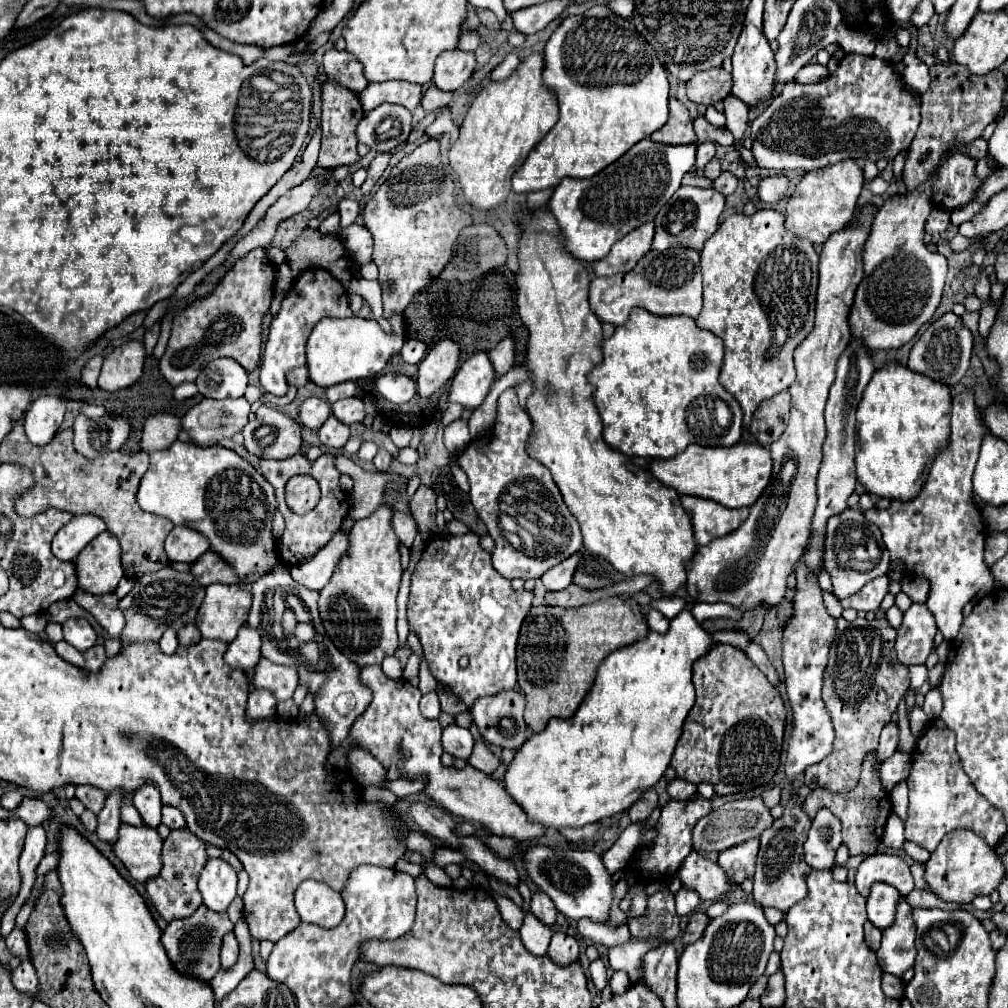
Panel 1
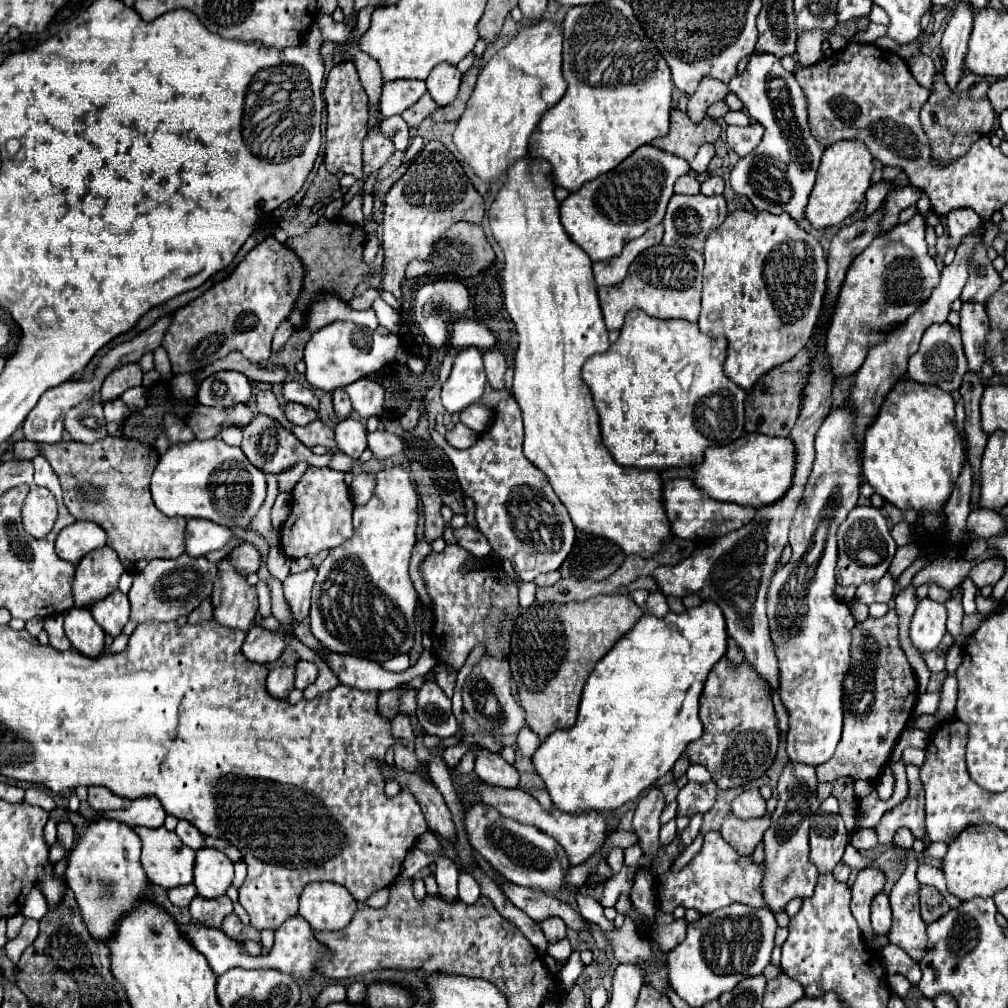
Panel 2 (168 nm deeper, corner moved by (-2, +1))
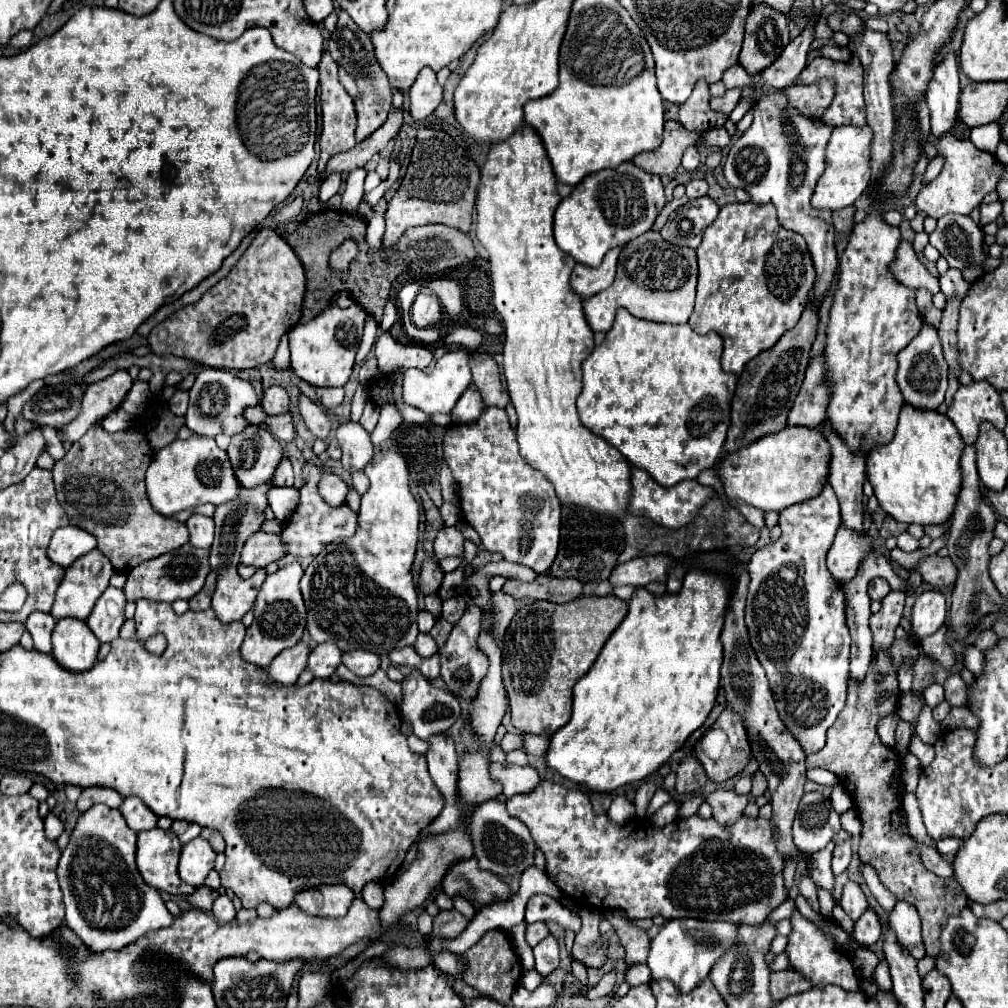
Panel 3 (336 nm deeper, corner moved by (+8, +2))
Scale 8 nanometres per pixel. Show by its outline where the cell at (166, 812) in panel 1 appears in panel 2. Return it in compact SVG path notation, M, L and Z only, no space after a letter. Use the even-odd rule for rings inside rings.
M180 820L176 826L176 834L178 838L192 850L200 850L204 846L204 836L198 832L198 828L194 828L190 822Z

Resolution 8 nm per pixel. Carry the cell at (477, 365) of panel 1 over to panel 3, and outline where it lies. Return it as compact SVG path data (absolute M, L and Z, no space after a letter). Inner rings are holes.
M462 349L448 351L442 359L436 361L436 367L430 375L424 375L420 369L406 369L404 371L404 401L422 409L424 413L450 413L460 399L460 395L470 387L472 373L468 367L468 355Z

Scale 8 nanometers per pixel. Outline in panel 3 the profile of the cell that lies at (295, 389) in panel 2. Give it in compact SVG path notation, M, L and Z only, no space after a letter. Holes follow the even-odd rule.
M300 395L298 397L298 411L300 411L306 427L318 439L326 439L328 437L328 433L330 433L330 421L326 417L326 411L318 403L310 401L306 395Z

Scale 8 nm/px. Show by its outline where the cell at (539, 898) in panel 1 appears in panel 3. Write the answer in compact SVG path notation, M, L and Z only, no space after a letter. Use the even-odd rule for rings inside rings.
M552 933L534 947L534 957L540 975L550 975L558 967L558 941Z

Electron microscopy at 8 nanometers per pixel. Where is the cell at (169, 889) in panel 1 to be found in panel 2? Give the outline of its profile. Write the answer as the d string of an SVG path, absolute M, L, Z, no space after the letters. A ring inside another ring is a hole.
M194 884L178 886L178 888L170 890L168 896L170 896L170 902L172 902L172 904L176 904L176 906L188 906L190 900L196 896L196 886L194 886Z

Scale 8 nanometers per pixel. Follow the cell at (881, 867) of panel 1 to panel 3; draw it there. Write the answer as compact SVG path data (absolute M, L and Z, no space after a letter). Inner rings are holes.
M848 881L848 883L844 885L844 893L842 893L842 899L840 899L840 907L842 907L854 921L864 913L864 909L868 907L868 901L858 883Z

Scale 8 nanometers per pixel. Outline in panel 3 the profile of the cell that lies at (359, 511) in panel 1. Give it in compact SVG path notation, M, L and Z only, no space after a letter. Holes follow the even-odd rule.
M248 425L242 433L232 437L228 447L230 463L242 487L258 487L268 483L280 459L280 441L260 425Z

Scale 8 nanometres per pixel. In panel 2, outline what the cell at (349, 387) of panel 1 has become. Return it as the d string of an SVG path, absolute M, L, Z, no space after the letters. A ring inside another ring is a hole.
M360 378L354 384L346 386L346 392L352 400L352 408L362 416L380 416L384 412L384 390L372 378Z

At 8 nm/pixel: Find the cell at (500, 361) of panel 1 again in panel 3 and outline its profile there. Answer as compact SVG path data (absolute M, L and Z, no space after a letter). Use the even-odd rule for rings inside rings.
M472 353L470 355L470 369L474 385L478 387L486 405L506 407L508 393L502 389L502 381L498 375L498 365L492 355L488 353Z

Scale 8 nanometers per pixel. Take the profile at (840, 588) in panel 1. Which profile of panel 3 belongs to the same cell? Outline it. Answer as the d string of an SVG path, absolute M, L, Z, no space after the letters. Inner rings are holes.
M842 525L828 551L828 571L840 585L844 585L850 579L854 579L862 559L870 551L872 551L872 539L868 533L852 531Z

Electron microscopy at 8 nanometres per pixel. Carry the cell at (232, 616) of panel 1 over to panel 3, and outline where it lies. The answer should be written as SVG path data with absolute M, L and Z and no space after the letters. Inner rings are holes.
M272 481L260 487L254 487L254 489L244 489L244 495L240 495L240 499L234 499L232 503L224 503L216 507L216 515L214 515L216 535L210 547L210 567L212 571L218 573L218 581L216 581L216 591L212 595L212 609L222 623L242 619L254 607L258 591L268 577L264 569L258 569L258 573L254 573L250 579L242 579L238 575L238 557L240 557L240 549L246 543L246 539L252 533L256 533L264 521L264 507L268 505L266 491L270 487L272 487Z

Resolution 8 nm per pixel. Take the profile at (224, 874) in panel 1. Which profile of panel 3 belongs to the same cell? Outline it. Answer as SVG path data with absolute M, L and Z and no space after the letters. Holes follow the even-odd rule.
M196 837L192 843L186 843L182 847L182 855L178 863L180 879L192 887L204 885L204 879L214 869L214 861L216 861L216 853L212 851L210 843L204 841L202 837Z

